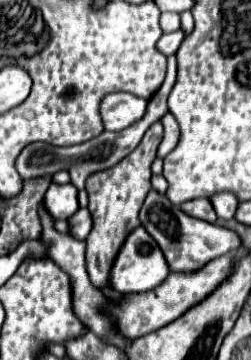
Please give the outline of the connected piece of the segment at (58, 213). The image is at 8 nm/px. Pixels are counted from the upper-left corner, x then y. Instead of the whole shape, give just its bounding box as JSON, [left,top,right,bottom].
[44,185,78,219]

